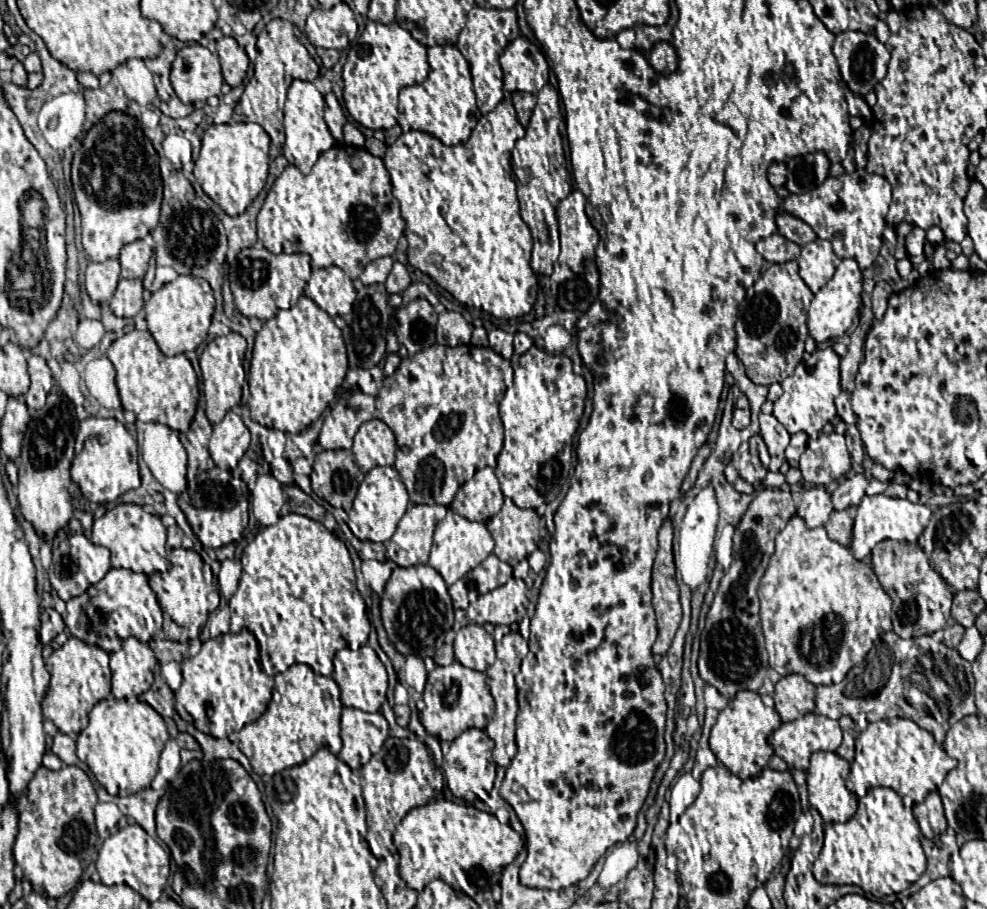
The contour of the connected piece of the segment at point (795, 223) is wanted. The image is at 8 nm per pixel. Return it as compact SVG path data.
M778 213L776 225L780 235L784 235L788 241L794 241L798 245L808 245L816 239L816 233L812 231L812 227L790 213Z

